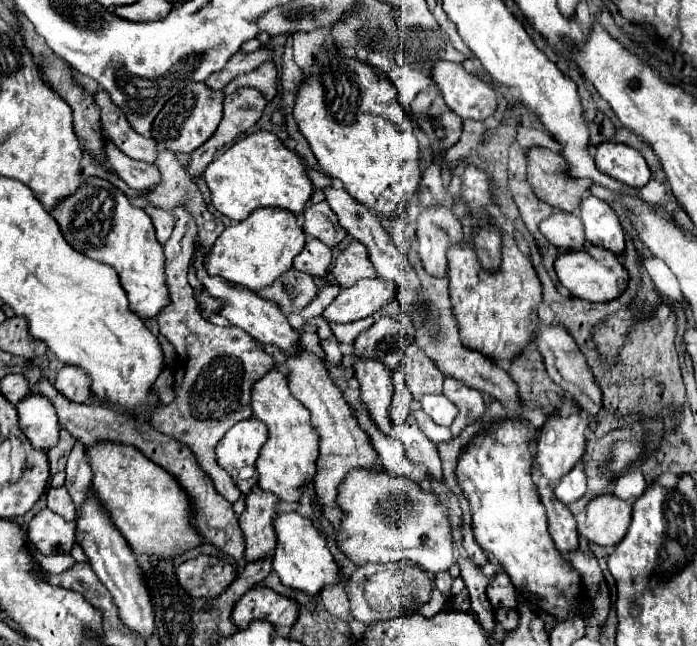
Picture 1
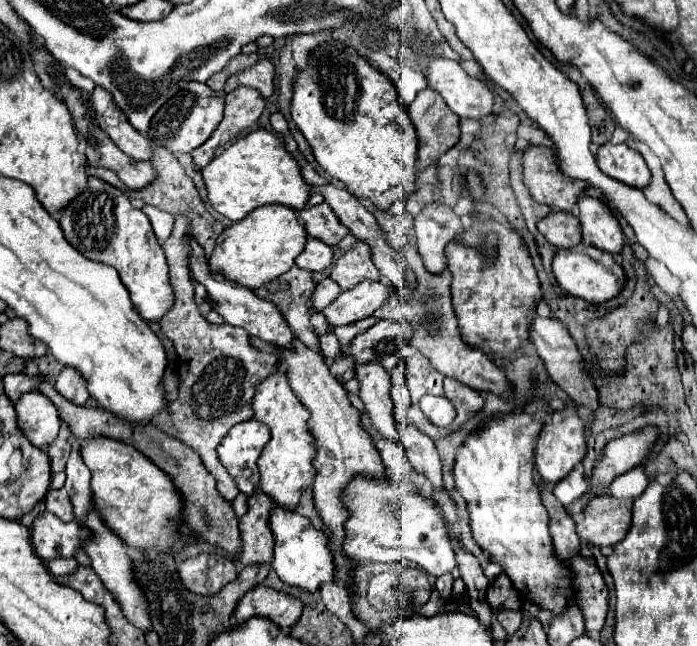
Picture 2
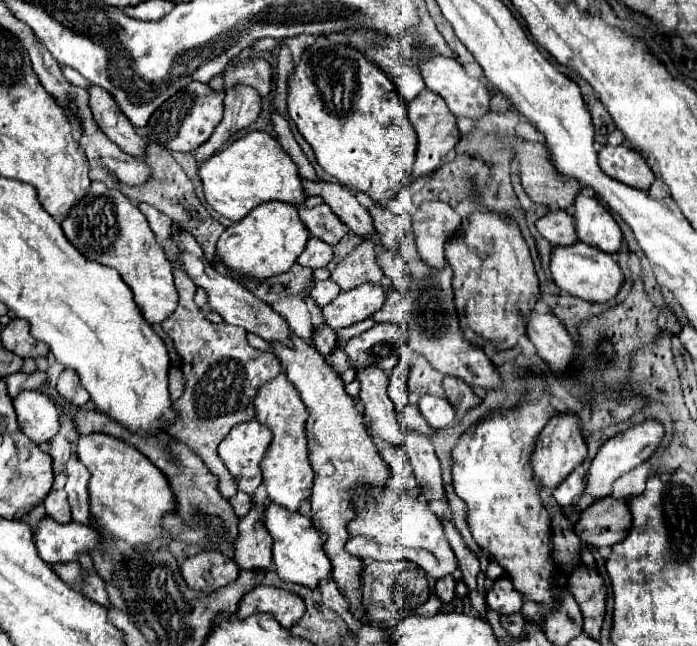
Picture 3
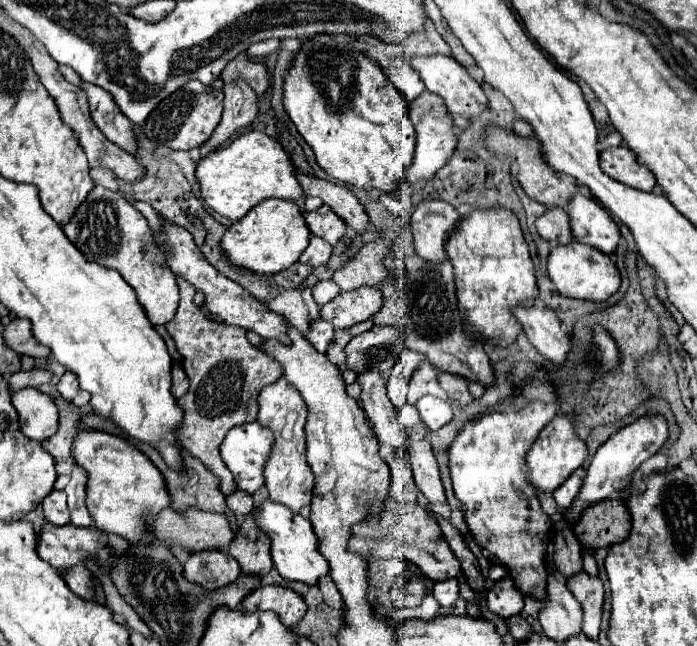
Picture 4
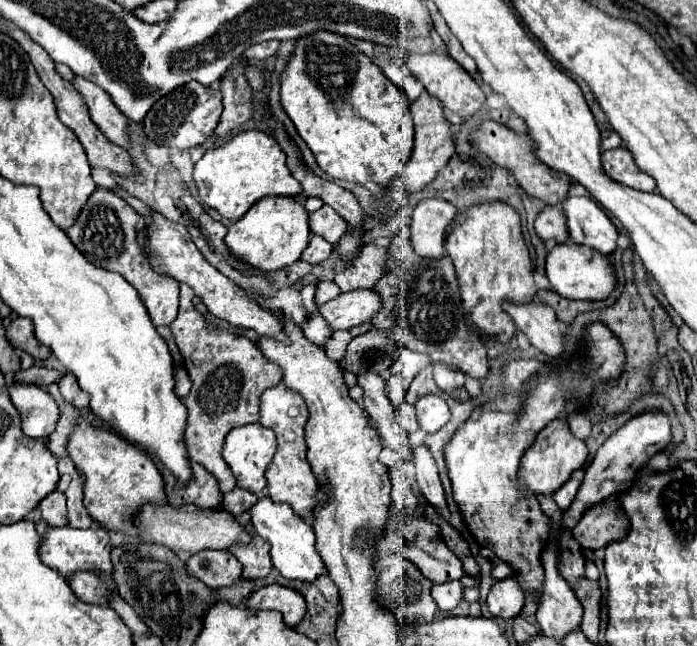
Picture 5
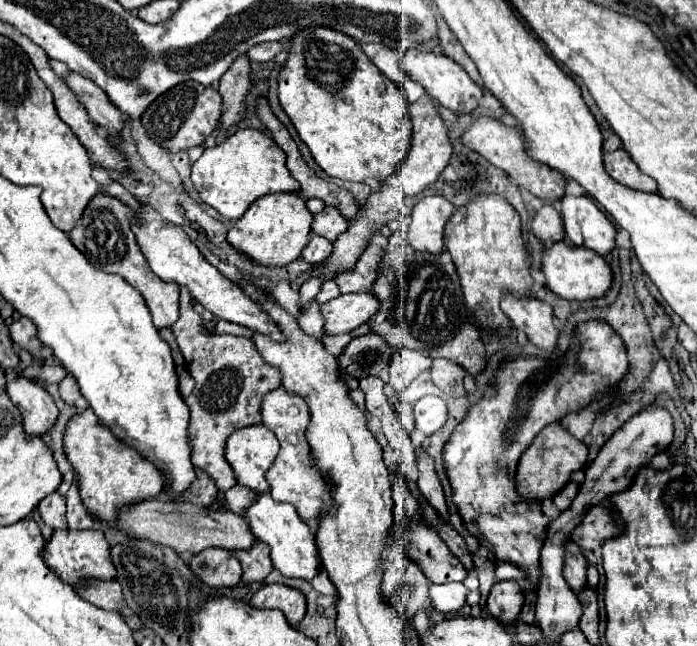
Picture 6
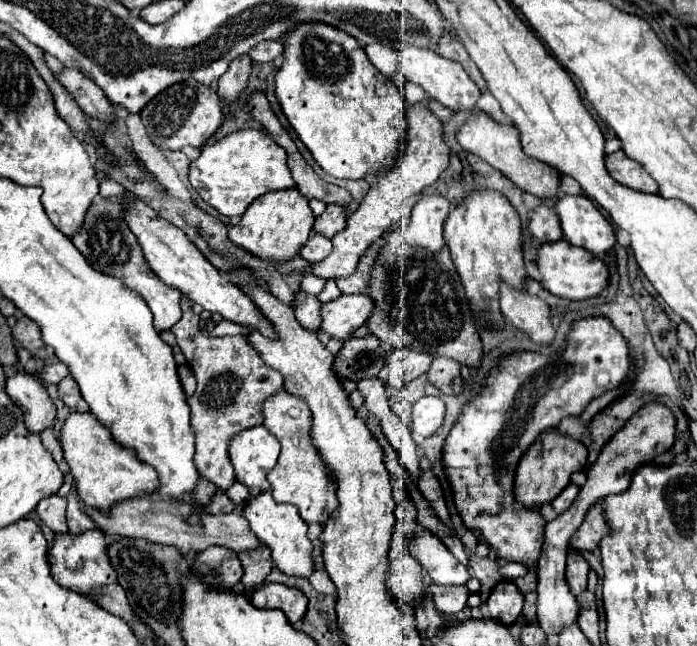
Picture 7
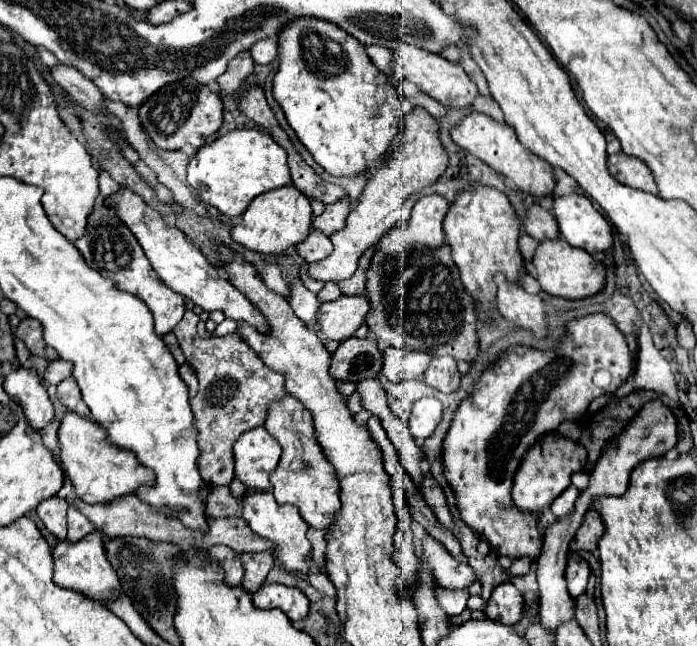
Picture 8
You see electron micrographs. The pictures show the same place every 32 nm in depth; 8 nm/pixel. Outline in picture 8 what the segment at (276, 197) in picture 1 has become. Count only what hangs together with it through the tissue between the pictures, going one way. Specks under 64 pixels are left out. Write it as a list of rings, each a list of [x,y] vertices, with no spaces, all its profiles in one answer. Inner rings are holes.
[[[232,130],[210,144],[198,148],[188,164],[188,184],[198,192],[200,200],[218,208],[228,218],[238,218],[252,198],[262,192],[292,184],[286,164],[286,152],[268,132]]]

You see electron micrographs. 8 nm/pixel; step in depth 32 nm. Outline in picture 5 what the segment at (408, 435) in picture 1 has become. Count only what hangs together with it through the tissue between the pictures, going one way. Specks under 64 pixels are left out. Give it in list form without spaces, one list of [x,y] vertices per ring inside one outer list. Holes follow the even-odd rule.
[[[416,446],[414,448],[414,466],[416,466],[416,484],[418,484],[420,492],[424,494],[424,498],[432,506],[444,508],[446,506],[446,498],[444,498],[442,482],[438,478],[438,470],[436,470],[434,458],[428,452],[426,446]]]

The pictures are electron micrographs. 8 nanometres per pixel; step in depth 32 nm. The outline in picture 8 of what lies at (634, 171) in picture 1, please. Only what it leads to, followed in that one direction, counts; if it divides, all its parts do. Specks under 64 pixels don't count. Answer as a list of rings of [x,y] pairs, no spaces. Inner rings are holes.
[[[620,152],[620,154],[608,156],[608,168],[618,182],[624,182],[630,188],[638,188],[650,194],[658,194],[658,184],[650,168],[642,160]]]

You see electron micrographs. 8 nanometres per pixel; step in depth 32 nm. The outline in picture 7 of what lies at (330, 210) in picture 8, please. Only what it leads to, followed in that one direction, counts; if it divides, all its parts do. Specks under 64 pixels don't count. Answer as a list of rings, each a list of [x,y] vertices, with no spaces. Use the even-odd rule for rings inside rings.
[[[332,204],[326,206],[326,210],[314,220],[314,230],[324,234],[326,238],[332,238],[334,234],[338,234],[340,230],[346,228],[346,206],[344,204]]]

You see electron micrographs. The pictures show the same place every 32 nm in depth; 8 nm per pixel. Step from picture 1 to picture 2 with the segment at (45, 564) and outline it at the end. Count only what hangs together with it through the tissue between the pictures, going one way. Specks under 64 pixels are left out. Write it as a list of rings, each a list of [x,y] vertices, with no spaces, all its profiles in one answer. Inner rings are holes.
[[[74,558],[72,560],[50,560],[50,562],[46,562],[46,566],[56,576],[72,576],[78,568],[78,562]]]

